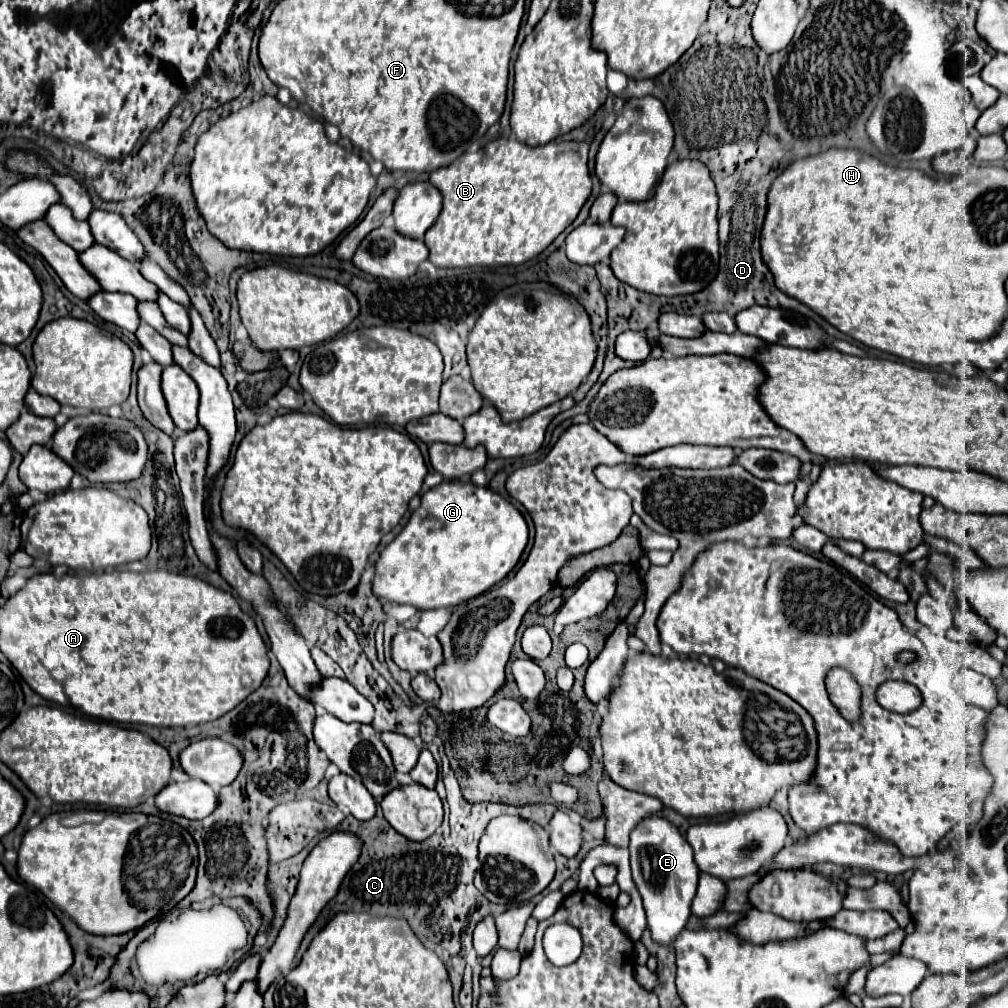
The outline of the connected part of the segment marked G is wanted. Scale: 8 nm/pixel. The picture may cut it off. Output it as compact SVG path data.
M443 480L421 496L421 506L411 514L407 526L381 552L381 558L375 564L373 592L377 598L385 598L395 604L411 604L417 610L457 606L503 580L519 562L527 540L529 528L523 514L501 494L473 482Z

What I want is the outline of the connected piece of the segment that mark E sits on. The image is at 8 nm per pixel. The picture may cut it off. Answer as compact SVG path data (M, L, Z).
M649 816L633 830L629 852L633 880L643 898L651 938L663 948L673 948L677 936L685 930L691 918L691 902L697 892L699 868L693 860L693 848L671 822L659 816Z

